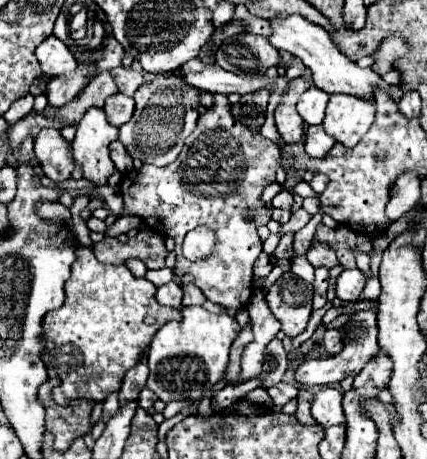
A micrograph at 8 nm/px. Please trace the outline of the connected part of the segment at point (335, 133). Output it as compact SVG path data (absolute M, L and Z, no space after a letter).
M334 93L330 95L322 125L330 137L344 143L346 147L354 147L370 129L374 115L376 115L374 99Z

